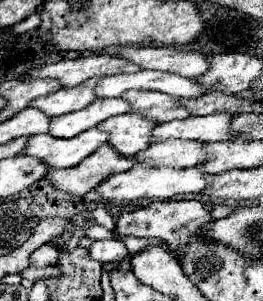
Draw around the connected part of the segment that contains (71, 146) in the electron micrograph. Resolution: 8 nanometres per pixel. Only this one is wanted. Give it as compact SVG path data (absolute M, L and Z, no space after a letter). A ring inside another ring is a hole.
M100 129L84 131L72 139L56 139L48 135L28 137L24 155L38 157L48 167L74 167L90 153L94 153L100 145L106 143L106 133Z

